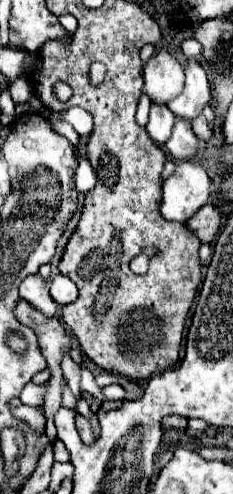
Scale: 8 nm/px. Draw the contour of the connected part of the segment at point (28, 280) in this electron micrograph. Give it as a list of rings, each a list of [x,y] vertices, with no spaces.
[[[40,274],[24,278],[24,282],[20,284],[20,298],[24,298],[26,302],[30,302],[48,316],[54,316],[58,310],[58,304],[48,294],[48,282]]]

